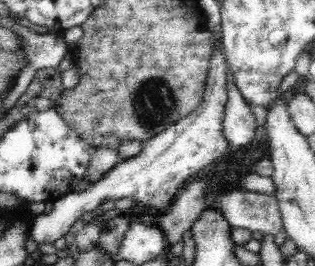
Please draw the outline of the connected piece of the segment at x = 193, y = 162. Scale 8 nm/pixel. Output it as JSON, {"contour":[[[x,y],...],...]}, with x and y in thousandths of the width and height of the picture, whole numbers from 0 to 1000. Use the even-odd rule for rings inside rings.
{"contour":[[[670,124],[670,173],[679,195],[663,237],[663,286],[651,308],[651,353],[638,391],[613,425],[546,466],[540,481],[454,534],[451,575],[441,586],[403,598],[371,617],[333,654],[308,688],[283,688],[257,726],[229,714],[168,756],[168,782],[156,801],[130,797],[108,816],[95,846],[95,887],[114,914],[114,932],[133,914],[171,917],[184,895],[216,880],[216,865],[260,805],[298,793],[343,744],[422,744],[441,774],[483,801],[514,801],[552,752],[565,714],[590,692],[590,677],[619,665],[625,647],[673,617],[689,594],[705,598],[724,579],[730,538],[708,508],[705,459],[714,444],[717,387],[724,376],[721,278],[724,248],[705,128],[679,147]]]}

